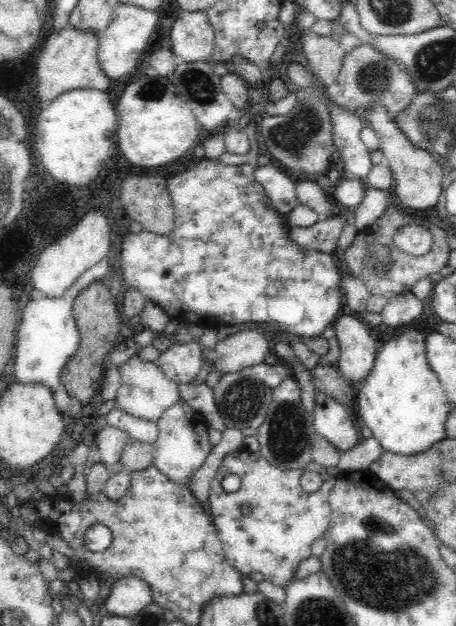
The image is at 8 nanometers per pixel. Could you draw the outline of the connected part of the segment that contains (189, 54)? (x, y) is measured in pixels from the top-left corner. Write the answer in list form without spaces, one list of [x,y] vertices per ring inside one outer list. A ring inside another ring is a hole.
[[[200,10],[182,11],[170,34],[173,53],[182,56],[185,62],[211,62],[214,37],[206,12]]]

